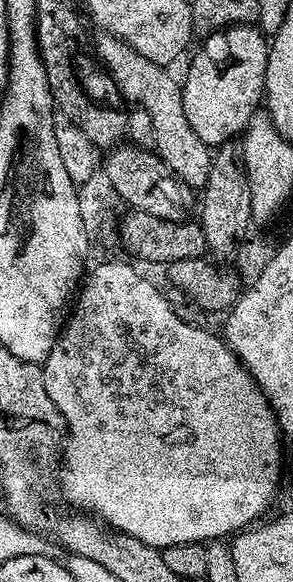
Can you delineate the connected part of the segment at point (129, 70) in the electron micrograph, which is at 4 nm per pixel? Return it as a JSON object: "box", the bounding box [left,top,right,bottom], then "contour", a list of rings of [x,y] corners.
{"box":[96,32,213,188],"contour":[[[101,32],[96,35],[97,54],[105,65],[107,73],[113,77],[121,94],[134,107],[141,107],[150,113],[152,127],[155,132],[157,147],[155,153],[171,168],[171,172],[182,178],[186,184],[194,188],[204,187],[207,176],[211,172],[213,155],[210,146],[199,136],[195,136],[195,128],[187,120],[187,112],[183,112],[183,96],[181,82],[173,79],[166,67],[155,64],[155,60],[147,60],[147,56],[139,56],[135,48],[131,48],[123,40]]]}

